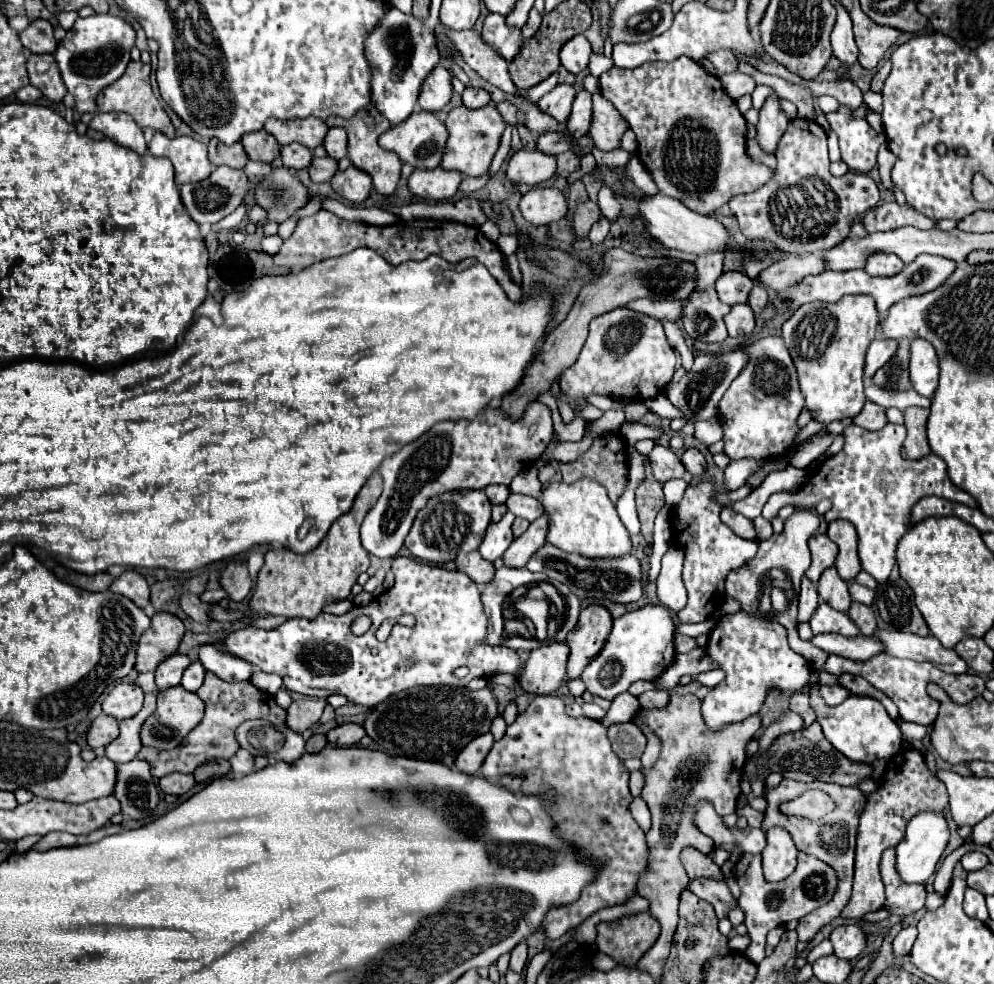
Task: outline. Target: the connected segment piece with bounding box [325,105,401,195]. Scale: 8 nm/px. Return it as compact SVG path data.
M365 105L363 109L359 109L359 113L355 113L355 117L351 117L351 121L343 121L343 117L329 117L325 123L329 127L343 127L347 131L347 135L349 135L347 155L349 155L351 163L371 175L373 187L381 195L391 195L395 191L399 175L401 175L401 161L399 161L399 157L395 153L381 149L379 143L377 143L379 135L385 133L391 127L391 123L375 109L375 105Z

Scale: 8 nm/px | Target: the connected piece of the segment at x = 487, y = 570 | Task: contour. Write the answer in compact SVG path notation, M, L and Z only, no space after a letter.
M477 551L471 553L459 553L459 557L455 559L457 571L463 571L467 577L471 577L471 581L475 581L477 585L485 585L493 579L495 575L495 567L493 563L485 561L483 557L479 557Z

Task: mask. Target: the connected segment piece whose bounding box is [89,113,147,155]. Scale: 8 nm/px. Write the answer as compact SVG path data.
M97 113L89 127L101 131L121 147L129 147L139 155L147 153L147 143L143 139L143 131L133 121L133 117L127 117L127 113Z

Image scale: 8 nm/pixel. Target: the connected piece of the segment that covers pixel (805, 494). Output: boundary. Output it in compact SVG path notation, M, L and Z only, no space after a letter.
M851 423L849 427L845 427L843 437L843 449L823 461L813 473L809 473L809 479L799 493L789 495L783 491L771 495L771 499L763 507L763 517L773 519L777 511L787 503L811 509L821 499L831 499L833 509L825 513L825 519L847 519L855 525L859 533L859 559L863 563L863 571L867 571L877 583L885 583L895 565L897 543L909 531L911 509L921 497L945 497L969 507L977 507L977 501L967 491L951 483L947 475L947 465L939 455L931 453L929 457L919 461L909 461L901 455L905 425L887 423L881 431L867 431Z

